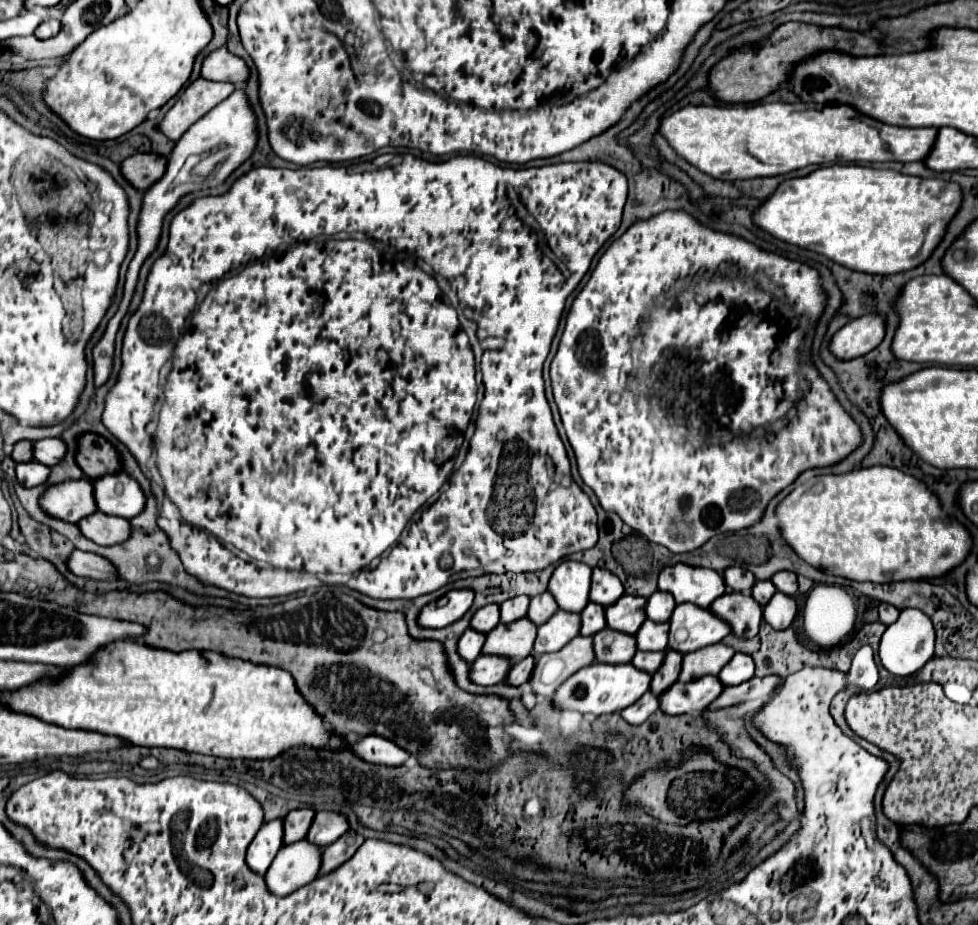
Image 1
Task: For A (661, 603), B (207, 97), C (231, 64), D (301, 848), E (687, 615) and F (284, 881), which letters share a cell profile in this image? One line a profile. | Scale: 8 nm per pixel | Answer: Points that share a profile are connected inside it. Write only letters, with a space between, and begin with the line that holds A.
A
B
C
D F
E

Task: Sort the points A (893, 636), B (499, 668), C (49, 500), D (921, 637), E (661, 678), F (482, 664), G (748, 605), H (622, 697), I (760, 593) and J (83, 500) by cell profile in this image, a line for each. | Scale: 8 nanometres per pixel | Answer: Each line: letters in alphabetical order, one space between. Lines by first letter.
A D
B F
C J
E
G
H
I

